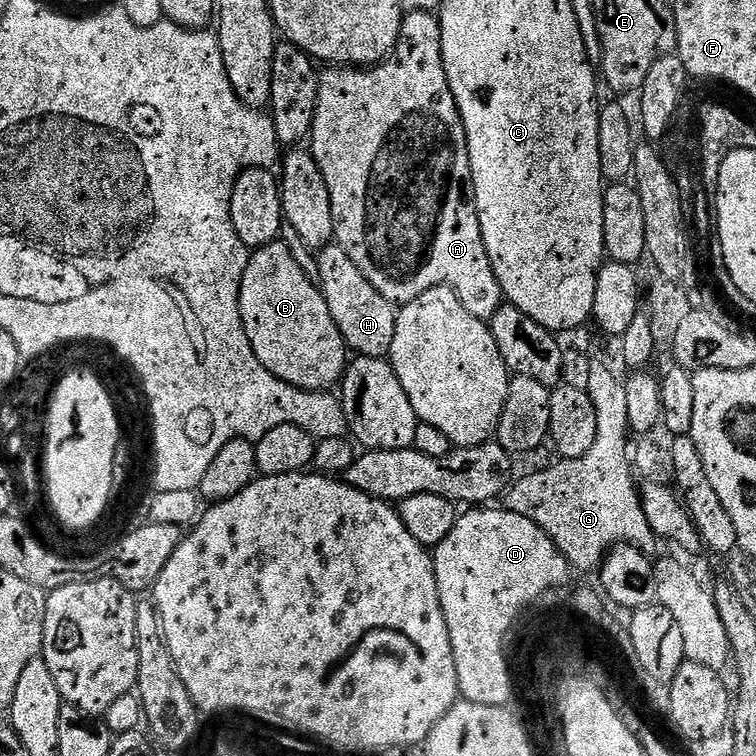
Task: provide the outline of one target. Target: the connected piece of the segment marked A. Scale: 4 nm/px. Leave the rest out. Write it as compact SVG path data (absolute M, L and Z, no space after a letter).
M435 11L411 12L405 15L400 27L400 37L388 59L368 67L360 66L328 66L318 76L318 98L314 110L314 122L310 137L310 151L322 170L322 178L326 182L326 190L330 190L330 206L334 218L334 240L346 254L362 270L362 274L393 306L403 306L414 302L418 294L426 294L434 286L446 286L458 294L458 302L474 314L474 318L485 322L491 321L492 315L502 307L500 283L492 269L490 258L486 254L486 246L482 238L482 226L478 222L476 202L472 198L470 170L470 154L466 142L466 130L460 117L458 106L454 102L454 94L450 90L450 82L446 78L446 66L442 62L442 30L440 17Z

